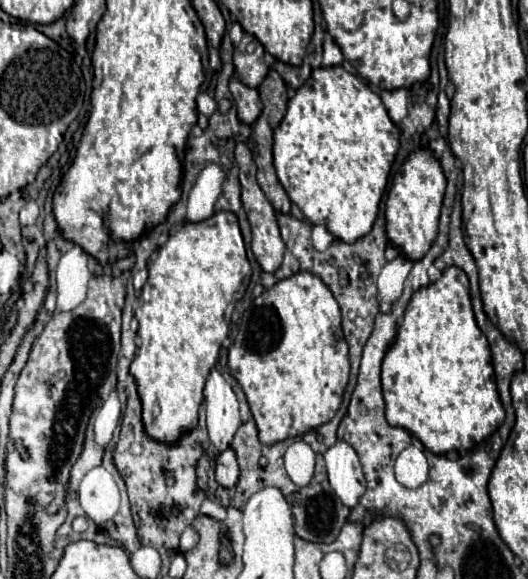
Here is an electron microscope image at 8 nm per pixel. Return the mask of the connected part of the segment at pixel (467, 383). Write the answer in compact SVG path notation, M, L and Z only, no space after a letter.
M448 267L436 283L418 289L398 323L396 341L382 363L382 389L388 423L414 433L434 455L472 451L504 423L504 409L496 389L488 341L476 323L468 291L468 277L458 267Z

